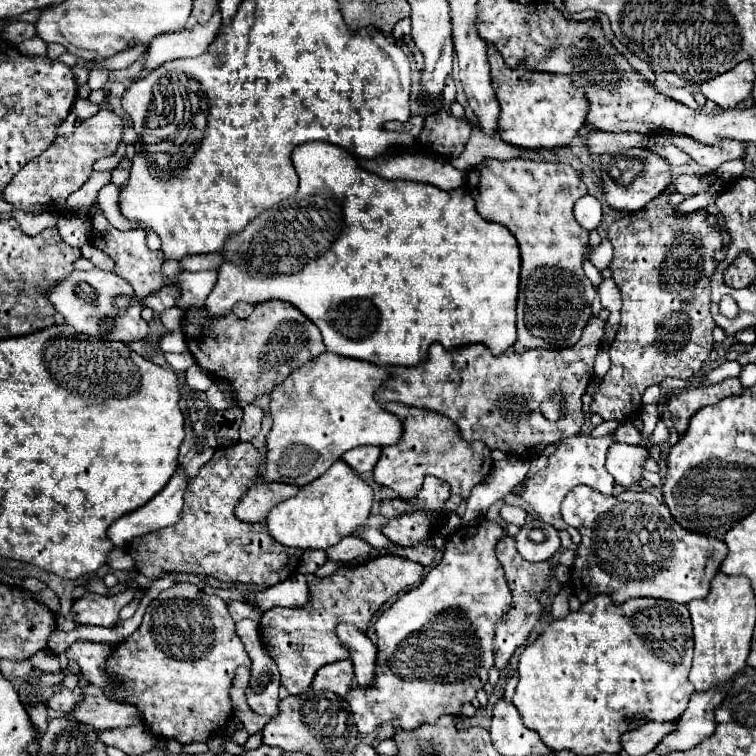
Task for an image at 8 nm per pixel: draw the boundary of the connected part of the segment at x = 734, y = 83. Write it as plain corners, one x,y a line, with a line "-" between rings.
741,62
733,70
721,74
709,82
703,82
699,86
699,90
707,100
715,102
719,108
735,108
739,102
743,102
745,98
751,96
753,82
755,82
753,64

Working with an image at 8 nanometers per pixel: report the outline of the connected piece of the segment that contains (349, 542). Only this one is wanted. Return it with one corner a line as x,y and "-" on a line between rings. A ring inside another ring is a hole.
349,536
349,538
343,538
337,546
331,546
327,550
327,556
335,562
353,562
357,558
365,558
369,556
371,552
371,546
355,536

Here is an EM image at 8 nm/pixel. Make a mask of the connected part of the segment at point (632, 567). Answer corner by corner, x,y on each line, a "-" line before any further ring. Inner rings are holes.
575,486
563,500
563,506
561,506
561,514
563,514
563,520
569,524
569,526
575,526
579,532
581,532
581,546
575,550
575,562
577,564
577,570
581,568
581,574
583,574
583,586
591,592
591,594
607,594
613,598
613,604
623,604
627,602
629,598
641,598
641,596
649,596
649,598
663,598
663,600
671,600
671,602
679,602
679,604
687,604
695,598
705,598
709,594
709,584
713,580
713,576
719,572
719,566
721,562
725,560
727,556
727,544
723,540
717,540
713,536
701,536
701,534
695,534
695,532
689,532
685,528
681,528
673,516
669,514
667,506
663,502
659,502
653,494
649,492
633,492
633,490
625,490
621,492
619,496
603,496
603,494
597,494
597,490
589,488
589,486

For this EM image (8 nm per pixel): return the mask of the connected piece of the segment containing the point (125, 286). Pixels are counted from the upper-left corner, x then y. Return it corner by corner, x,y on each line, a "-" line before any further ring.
93,268
89,272
73,270
65,280
49,288
47,298
57,312
63,314
65,322
77,332
85,332
103,340
119,340
125,344
143,340
147,336
147,322
141,318
141,304
137,302
129,282
113,272

